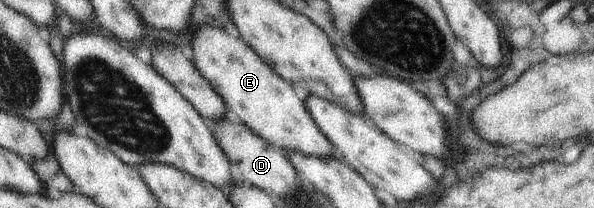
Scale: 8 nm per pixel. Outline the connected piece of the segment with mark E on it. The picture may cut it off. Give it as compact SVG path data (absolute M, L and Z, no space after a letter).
M206 25L192 39L192 51L194 65L226 103L232 118L247 126L256 136L281 151L304 156L335 156L343 160L315 123L300 92L278 76L241 38L231 36L225 29Z

